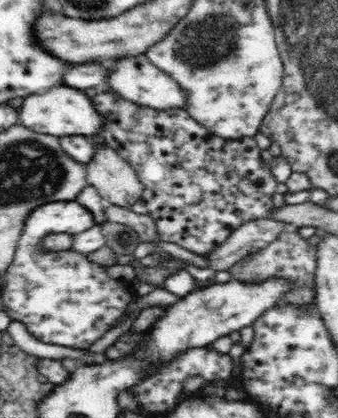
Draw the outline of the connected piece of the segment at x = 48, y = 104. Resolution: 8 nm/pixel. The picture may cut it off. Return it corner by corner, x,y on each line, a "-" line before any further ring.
55,86
45,91
43,95
29,95
21,111
17,111
17,115
19,115
17,122
21,121
30,130
54,137
71,135
91,137
91,135
101,134
101,129
105,125
105,118
95,110
91,98
84,91
72,87

